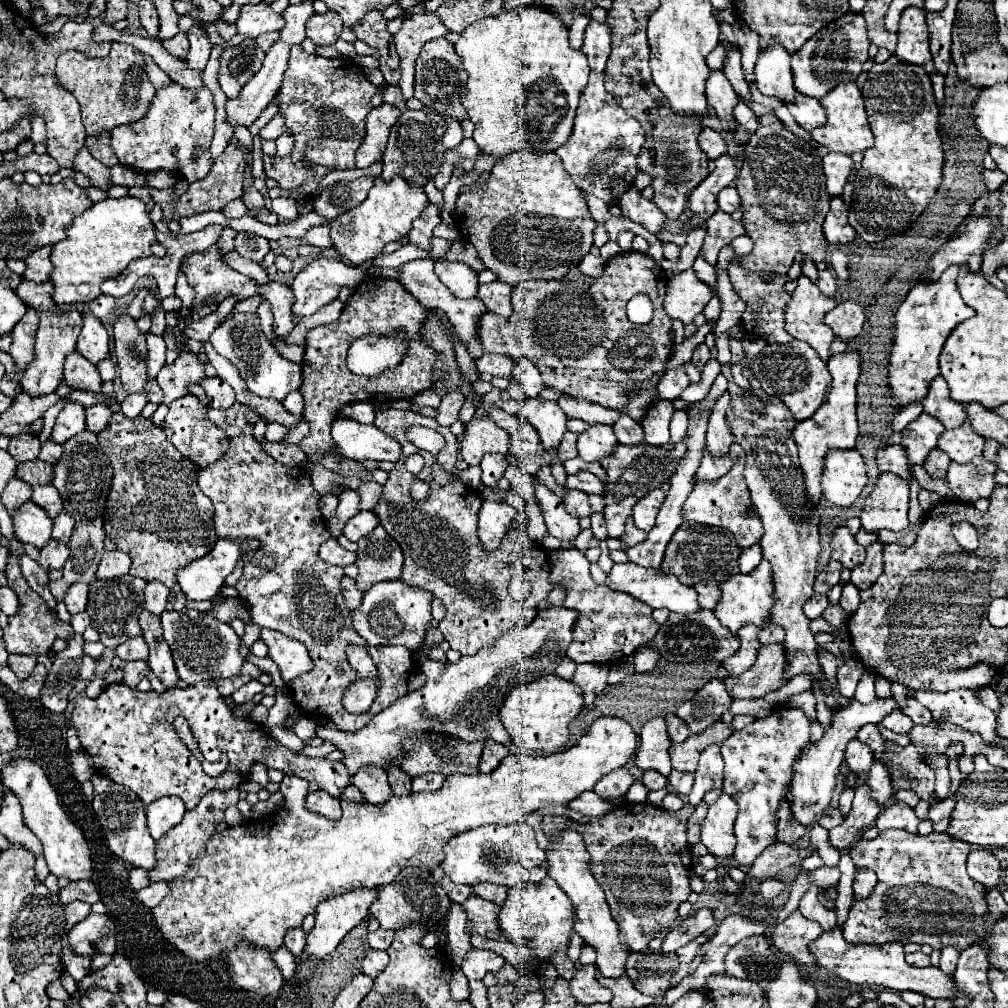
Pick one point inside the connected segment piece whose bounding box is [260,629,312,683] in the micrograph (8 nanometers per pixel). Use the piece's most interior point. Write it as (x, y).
(290, 655)

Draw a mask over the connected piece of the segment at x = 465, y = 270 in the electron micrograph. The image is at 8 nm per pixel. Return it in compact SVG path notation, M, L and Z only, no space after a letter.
M436 261L436 275L440 281L462 299L476 297L478 291L478 273L472 271L464 263L448 263L448 261Z

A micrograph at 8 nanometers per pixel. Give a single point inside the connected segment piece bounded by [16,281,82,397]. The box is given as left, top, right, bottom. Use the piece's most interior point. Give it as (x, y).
(56, 339)

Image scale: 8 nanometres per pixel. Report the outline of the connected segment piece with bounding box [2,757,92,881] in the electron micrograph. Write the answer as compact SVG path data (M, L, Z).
M16 757L8 765L2 767L2 783L6 789L10 789L18 797L22 805L24 825L30 827L30 831L42 841L44 857L46 857L50 873L56 877L68 877L70 881L90 879L92 877L92 857L90 857L86 839L82 831L78 829L78 825L64 813L62 805L58 803L60 801L58 793L52 787L44 769L32 759Z

